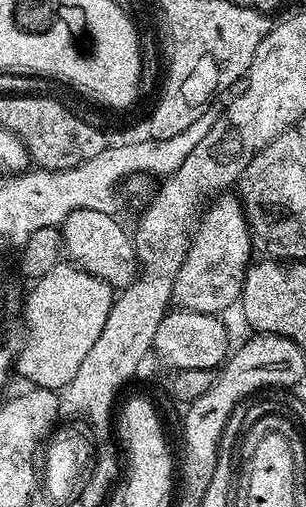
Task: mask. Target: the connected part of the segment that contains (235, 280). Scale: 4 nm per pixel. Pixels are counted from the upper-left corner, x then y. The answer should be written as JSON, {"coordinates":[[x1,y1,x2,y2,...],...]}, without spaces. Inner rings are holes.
{"coordinates":[[233,193,216,196,196,220,183,269,179,269,173,282,172,302,178,308,220,316,225,313,221,311,240,300,245,274,255,252,241,200,236,194,229,194]]}

